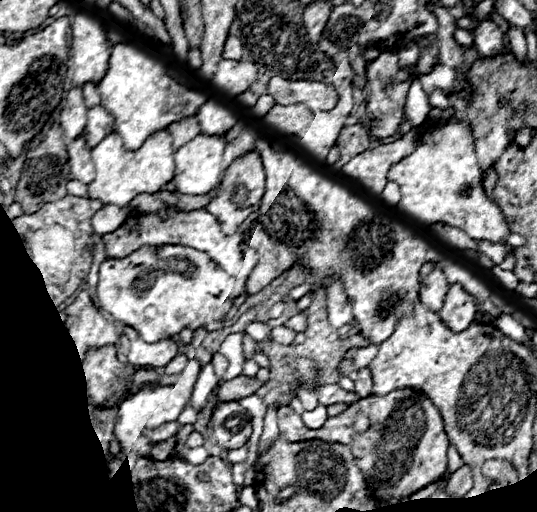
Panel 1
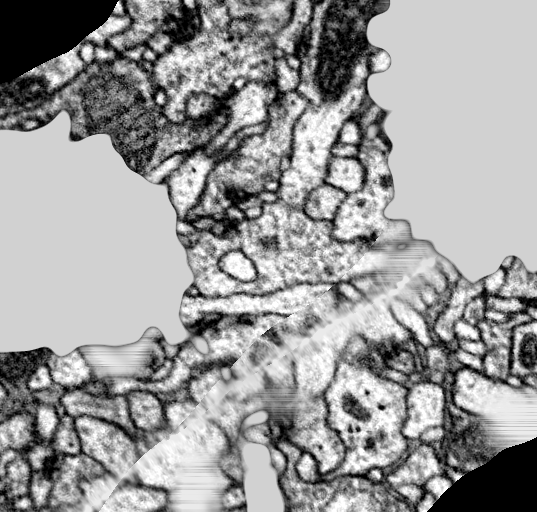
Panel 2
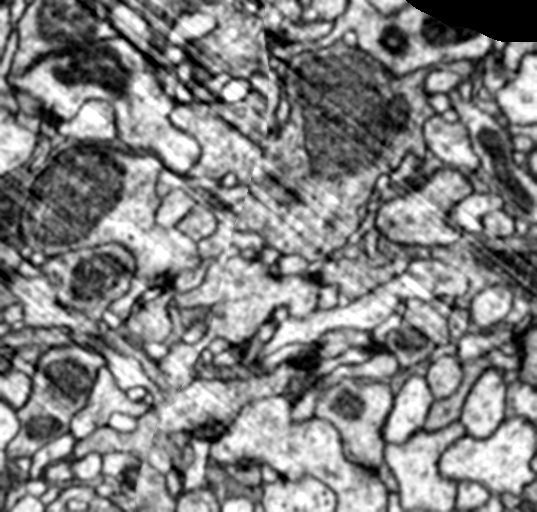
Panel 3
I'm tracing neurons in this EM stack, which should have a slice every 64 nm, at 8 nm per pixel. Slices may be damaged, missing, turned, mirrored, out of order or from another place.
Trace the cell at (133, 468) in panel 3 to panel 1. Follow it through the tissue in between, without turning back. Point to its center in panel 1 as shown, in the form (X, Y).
(231, 424)

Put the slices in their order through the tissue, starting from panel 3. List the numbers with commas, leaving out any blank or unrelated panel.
3, 2, 1

